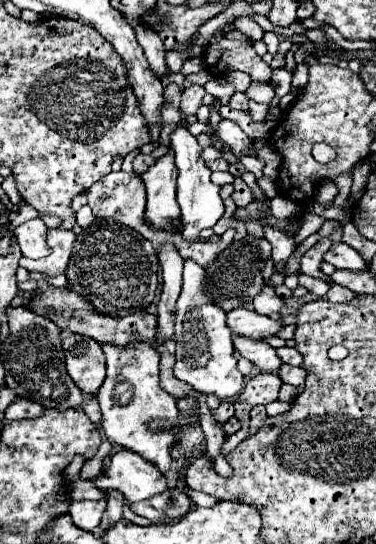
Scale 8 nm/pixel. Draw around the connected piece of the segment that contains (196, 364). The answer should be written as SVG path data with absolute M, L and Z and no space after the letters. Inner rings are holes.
M185 259L183 291L175 309L175 377L183 383L189 383L199 393L211 393L219 397L219 401L227 401L241 393L245 381L233 355L235 347L231 343L231 331L225 321L227 313L221 311L221 307L217 307L217 303L205 291L205 277L207 273L201 265L197 265L193 259Z

